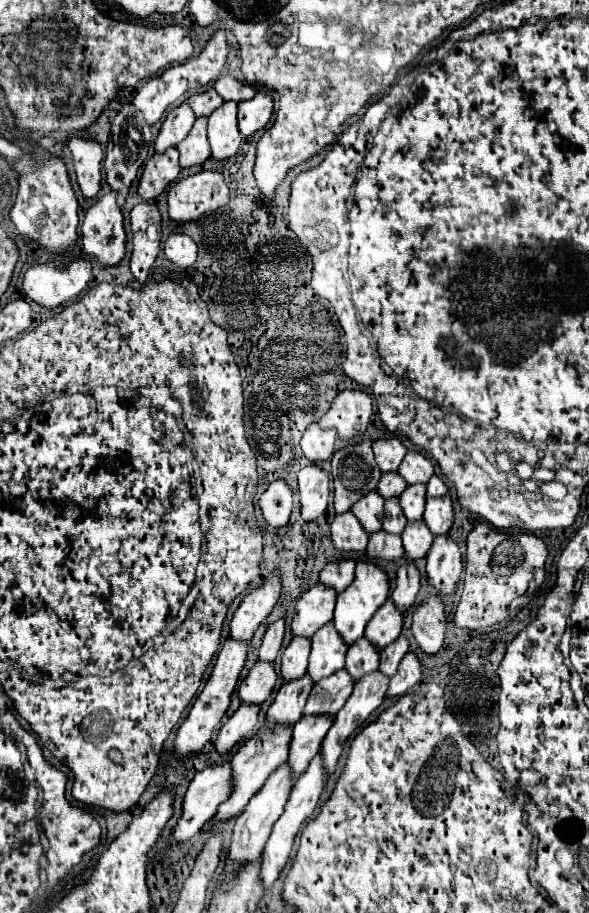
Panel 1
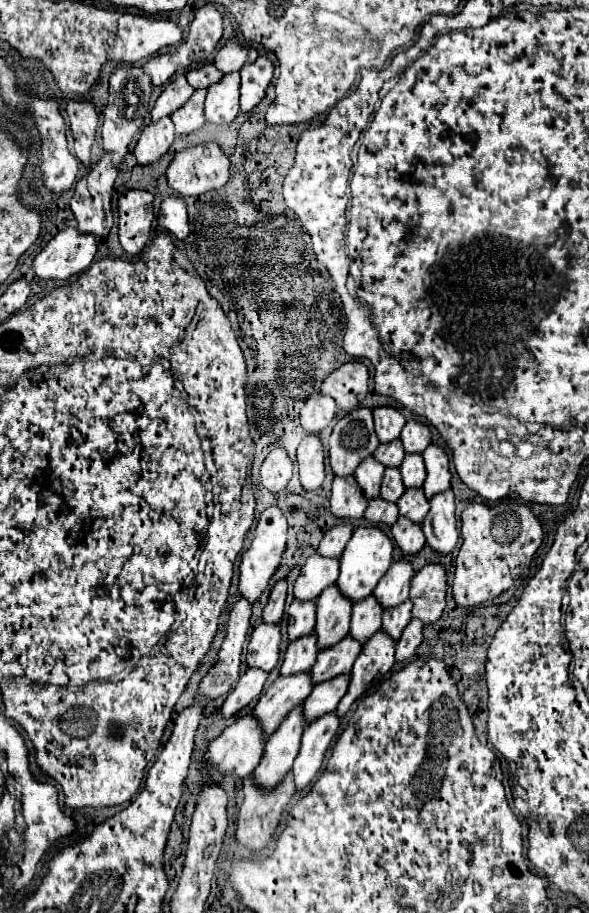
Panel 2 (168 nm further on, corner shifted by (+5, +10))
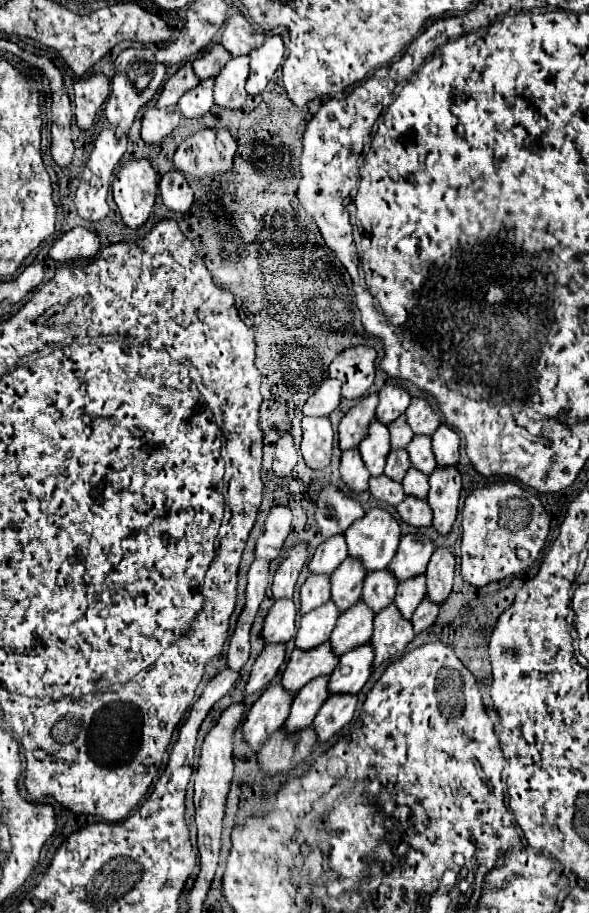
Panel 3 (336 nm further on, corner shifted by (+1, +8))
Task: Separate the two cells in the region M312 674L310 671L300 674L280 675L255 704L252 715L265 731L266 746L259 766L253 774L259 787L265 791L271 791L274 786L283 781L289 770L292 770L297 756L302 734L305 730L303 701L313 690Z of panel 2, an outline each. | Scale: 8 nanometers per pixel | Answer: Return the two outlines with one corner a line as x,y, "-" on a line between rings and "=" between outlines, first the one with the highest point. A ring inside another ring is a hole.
310,671
280,675
255,704
252,715
265,731
266,739
277,730
291,709
303,703
313,690
=
301,703
291,709
267,739
261,762
253,772
262,790
271,791
292,770
305,725
304,706

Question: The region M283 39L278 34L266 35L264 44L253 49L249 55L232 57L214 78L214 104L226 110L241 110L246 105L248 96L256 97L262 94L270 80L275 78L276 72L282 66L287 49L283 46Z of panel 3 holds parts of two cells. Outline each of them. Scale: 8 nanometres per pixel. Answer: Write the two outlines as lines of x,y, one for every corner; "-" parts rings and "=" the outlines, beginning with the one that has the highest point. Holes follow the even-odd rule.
278,34
266,35
264,44
250,52
250,72
245,85
248,96
256,97
262,94
265,86
275,78
278,68
288,54
283,43
=
249,55
232,57
214,78
214,104
233,111
244,108
248,97
245,85
249,72

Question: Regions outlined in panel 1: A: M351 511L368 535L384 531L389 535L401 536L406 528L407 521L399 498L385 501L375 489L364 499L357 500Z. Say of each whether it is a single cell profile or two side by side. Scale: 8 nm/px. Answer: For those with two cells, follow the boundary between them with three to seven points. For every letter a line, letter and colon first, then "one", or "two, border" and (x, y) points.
A: two, border (385, 501), (382, 522), (380, 524), (381, 530)

